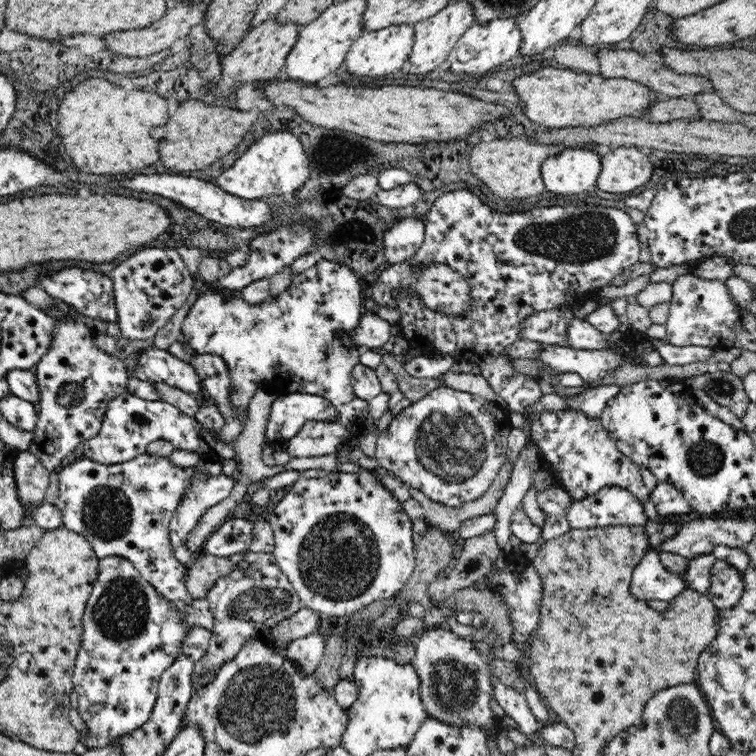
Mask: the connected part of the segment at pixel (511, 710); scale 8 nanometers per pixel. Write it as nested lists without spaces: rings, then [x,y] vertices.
[[[494,680],[496,685],[496,700],[499,705],[505,710],[506,714],[510,715],[519,724],[518,730],[522,733],[531,736],[536,741],[540,730],[543,726],[532,713],[524,693],[504,686],[497,680]]]

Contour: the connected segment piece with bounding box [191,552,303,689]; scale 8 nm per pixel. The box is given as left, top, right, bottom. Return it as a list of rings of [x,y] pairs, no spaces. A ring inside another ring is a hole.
[[[264,552],[246,554],[237,563],[233,574],[222,578],[208,592],[207,599],[213,610],[215,625],[211,628],[211,642],[206,654],[194,663],[192,689],[200,676],[206,676],[208,672],[217,673],[224,664],[234,660],[248,640],[270,644],[272,630],[303,607],[300,595],[278,567],[273,553]]]

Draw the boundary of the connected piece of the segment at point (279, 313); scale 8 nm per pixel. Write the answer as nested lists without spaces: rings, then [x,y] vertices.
[[[320,259],[294,278],[276,300],[268,298],[256,306],[248,304],[242,298],[228,296],[228,292],[206,291],[198,296],[186,313],[181,339],[196,353],[212,353],[224,358],[230,371],[230,379],[236,387],[232,401],[240,411],[239,418],[244,422],[247,418],[247,404],[259,388],[266,388],[278,395],[302,392],[329,400],[338,409],[340,418],[332,423],[324,420],[306,422],[300,432],[288,440],[287,448],[293,457],[326,457],[334,453],[338,445],[357,437],[370,422],[369,403],[355,395],[351,383],[352,370],[359,363],[359,349],[366,347],[380,351],[382,345],[392,338],[390,323],[380,319],[376,313],[364,312],[360,299],[360,292],[364,291],[364,287],[362,280],[348,267]]]

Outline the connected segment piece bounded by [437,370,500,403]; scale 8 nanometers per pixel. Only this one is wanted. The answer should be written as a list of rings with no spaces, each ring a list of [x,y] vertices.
[[[449,370],[446,374],[437,376],[442,387],[453,388],[460,392],[478,394],[490,402],[500,403],[500,396],[492,390],[492,387],[483,379],[483,376],[468,373],[456,373]]]

